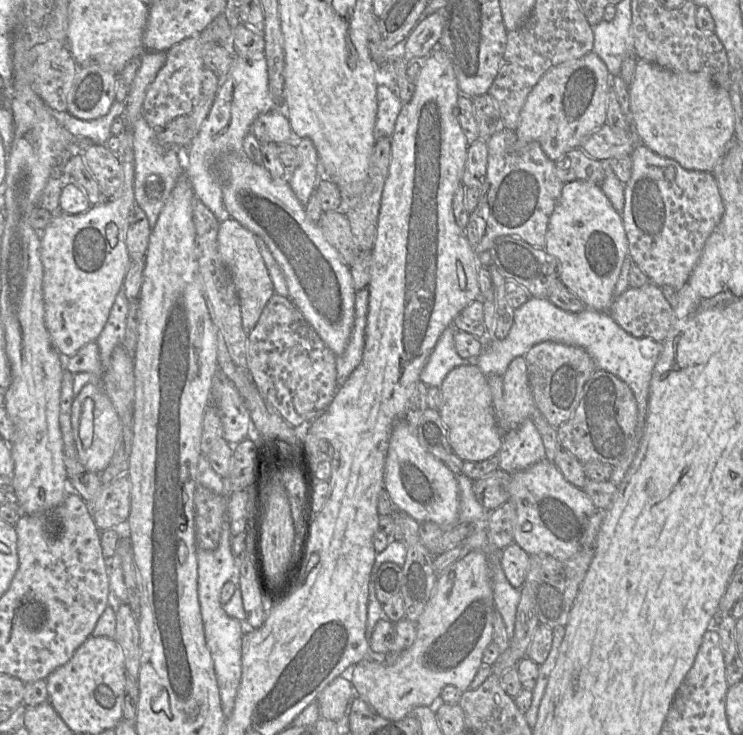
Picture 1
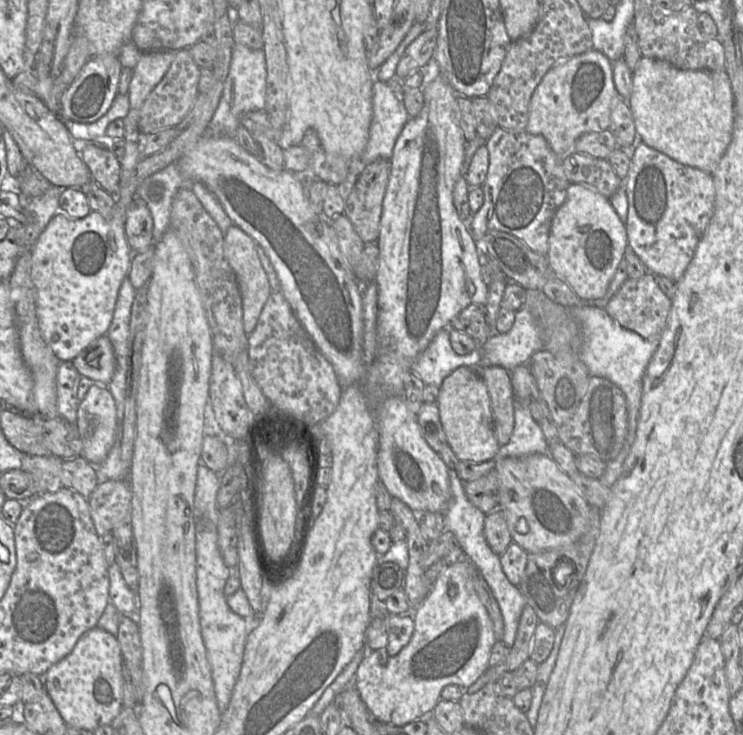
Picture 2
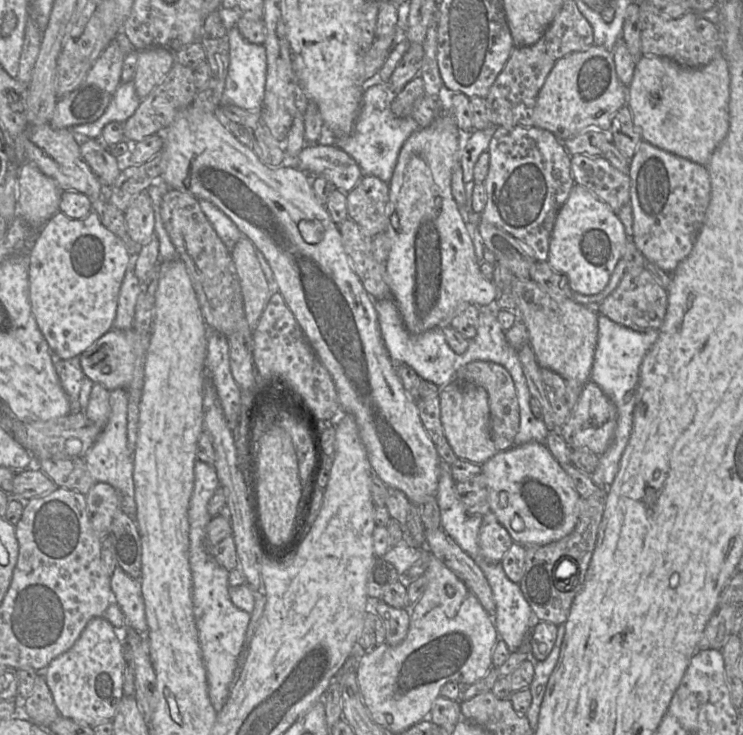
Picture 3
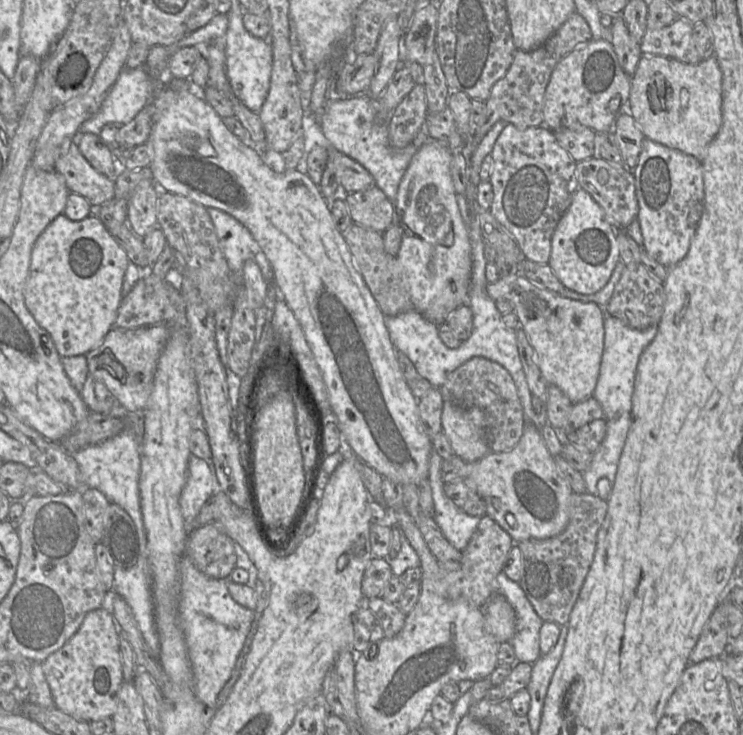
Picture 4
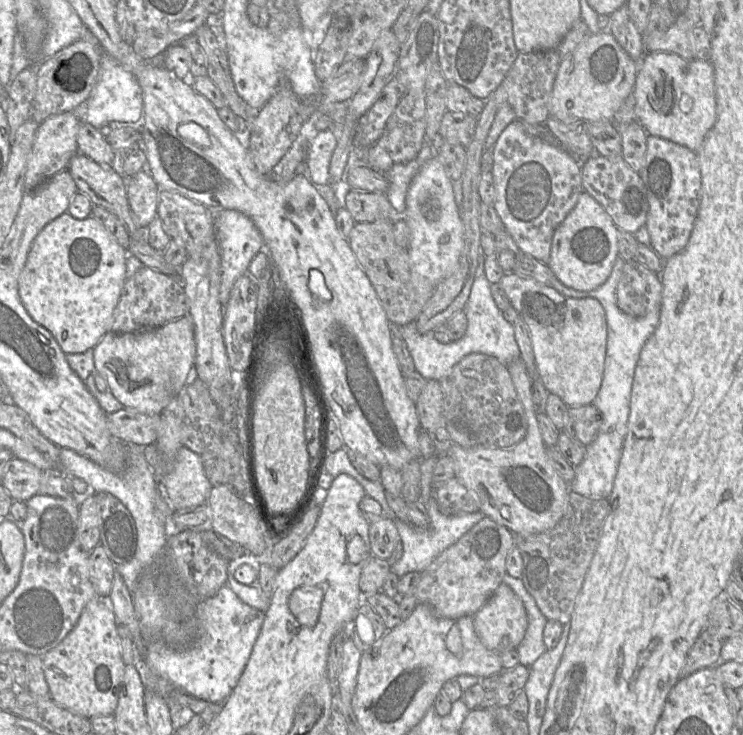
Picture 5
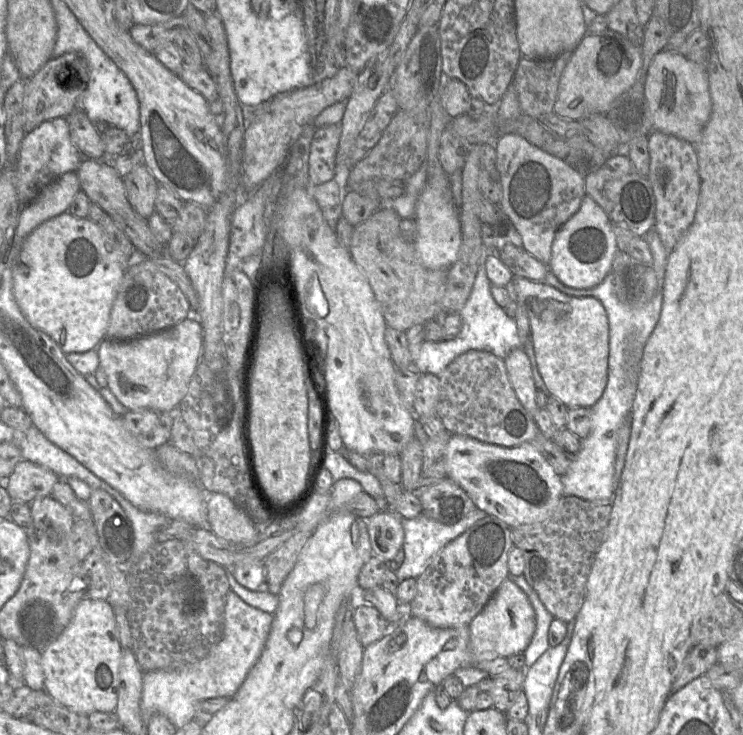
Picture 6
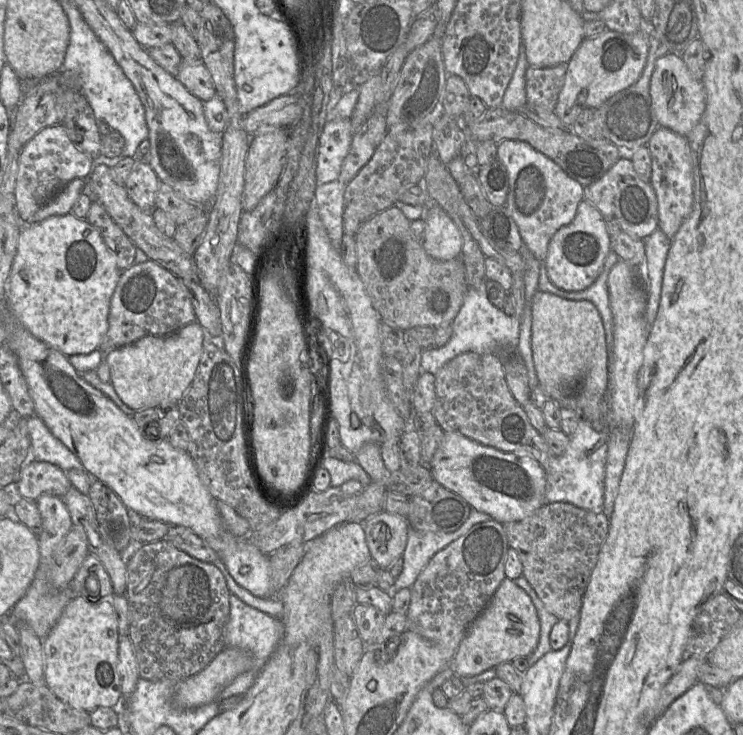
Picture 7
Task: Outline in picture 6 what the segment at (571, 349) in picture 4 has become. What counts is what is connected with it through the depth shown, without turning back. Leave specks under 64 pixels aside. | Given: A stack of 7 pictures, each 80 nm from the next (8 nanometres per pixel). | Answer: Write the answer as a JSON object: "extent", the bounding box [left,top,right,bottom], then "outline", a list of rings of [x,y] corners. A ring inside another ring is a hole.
{"extent":[506,277,609,408],"outline":[[[514,277],[506,288],[510,299],[522,303],[526,309],[536,364],[549,395],[567,407],[592,408],[601,398],[608,378],[609,326],[601,302],[594,297],[568,296],[544,281],[523,277]]]}

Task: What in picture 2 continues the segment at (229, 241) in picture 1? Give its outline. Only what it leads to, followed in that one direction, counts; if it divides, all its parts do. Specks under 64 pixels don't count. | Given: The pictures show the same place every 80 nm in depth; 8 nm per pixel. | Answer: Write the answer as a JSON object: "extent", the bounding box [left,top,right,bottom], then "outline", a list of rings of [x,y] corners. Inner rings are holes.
{"extent":[224,224,271,335],"outline":[[[235,224],[224,233],[224,255],[232,268],[240,289],[243,308],[243,326],[250,335],[258,322],[262,309],[271,294],[271,287],[267,274],[261,264],[255,241]]]}

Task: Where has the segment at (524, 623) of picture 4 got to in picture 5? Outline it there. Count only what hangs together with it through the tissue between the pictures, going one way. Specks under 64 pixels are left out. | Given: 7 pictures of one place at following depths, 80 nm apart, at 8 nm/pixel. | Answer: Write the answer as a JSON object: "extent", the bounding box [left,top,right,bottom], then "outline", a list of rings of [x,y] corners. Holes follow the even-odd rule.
{"extent":[502,573,548,667],"outline":[[[506,573],[502,583],[508,585],[513,590],[521,599],[526,610],[528,626],[525,636],[516,651],[519,655],[519,664],[531,667],[547,650],[543,642],[543,631],[548,620],[541,613],[535,600],[526,590],[520,578],[513,578]]]}

